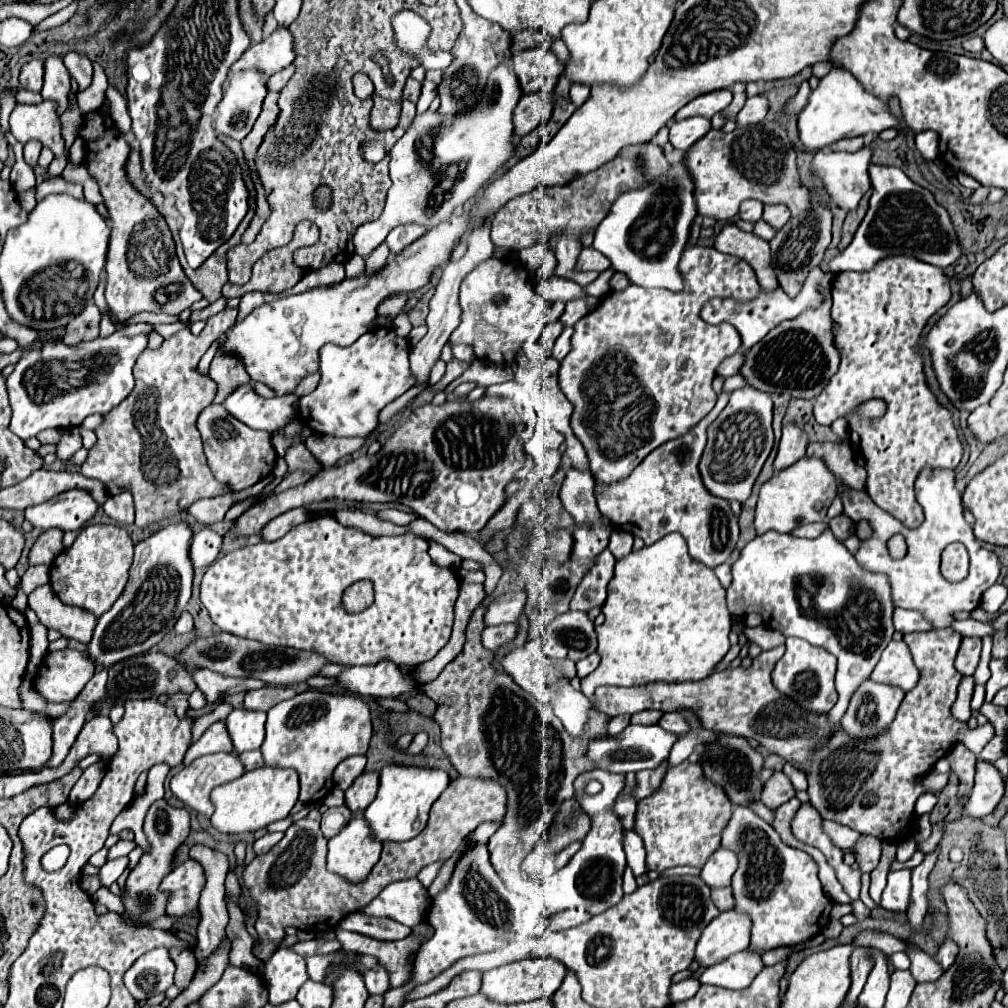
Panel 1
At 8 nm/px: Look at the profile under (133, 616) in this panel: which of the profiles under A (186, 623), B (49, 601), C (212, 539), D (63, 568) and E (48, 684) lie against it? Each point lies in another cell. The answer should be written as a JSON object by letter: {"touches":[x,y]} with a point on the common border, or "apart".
{"A":{"touches":[177,619]},"B":{"touches":[92,631]},"C":{"touches":[188,553]},"D":{"touches":[126,582]},"E":{"touches":[89,660]}}

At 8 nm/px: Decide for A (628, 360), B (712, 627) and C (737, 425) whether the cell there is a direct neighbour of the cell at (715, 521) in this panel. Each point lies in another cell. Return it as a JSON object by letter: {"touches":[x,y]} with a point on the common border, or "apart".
{"A":{"touches":[649,453]},"B":{"touches":[686,545]},"C":{"touches":[700,470]}}

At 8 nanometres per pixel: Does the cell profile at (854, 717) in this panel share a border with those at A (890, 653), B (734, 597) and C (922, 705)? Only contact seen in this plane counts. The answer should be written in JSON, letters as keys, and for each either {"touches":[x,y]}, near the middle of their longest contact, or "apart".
{"A":{"touches":[887,684]},"B":{"touches":[851,699]},"C":{"touches":[880,734]}}

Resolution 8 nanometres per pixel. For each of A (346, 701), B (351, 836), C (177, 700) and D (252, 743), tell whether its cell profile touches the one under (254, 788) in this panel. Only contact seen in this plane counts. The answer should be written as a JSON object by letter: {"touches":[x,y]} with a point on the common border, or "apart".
{"A":{"touches":[289,768]},"B":"apart","C":"apart","D":"apart"}

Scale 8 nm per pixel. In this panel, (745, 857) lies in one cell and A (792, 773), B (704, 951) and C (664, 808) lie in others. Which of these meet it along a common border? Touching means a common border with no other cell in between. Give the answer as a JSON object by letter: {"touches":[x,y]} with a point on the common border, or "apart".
{"A":"apart","B":{"touches":[750,921]},"C":{"touches":[725,825]}}

